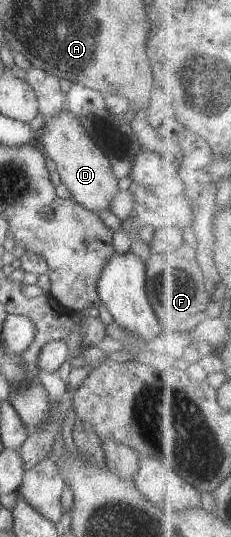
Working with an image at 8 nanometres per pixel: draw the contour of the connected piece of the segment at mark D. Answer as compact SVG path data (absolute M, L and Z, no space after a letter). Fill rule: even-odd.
M66 108L54 117L46 117L44 127L37 135L37 143L45 157L56 163L61 183L70 190L76 202L97 215L102 209L110 209L112 199L119 192L119 179L114 177L108 158L88 135L80 117L74 117Z

